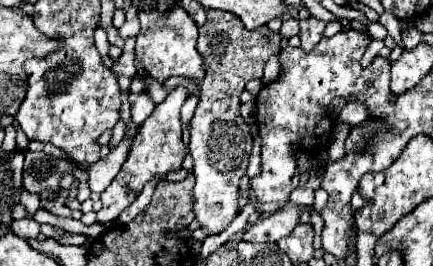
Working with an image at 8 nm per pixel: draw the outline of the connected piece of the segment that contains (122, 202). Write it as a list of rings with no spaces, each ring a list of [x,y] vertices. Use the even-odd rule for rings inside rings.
[[[177,86],[173,92],[167,94],[167,98],[161,104],[155,106],[151,116],[139,126],[139,132],[131,140],[131,150],[129,150],[125,164],[121,166],[121,170],[113,178],[113,182],[101,192],[103,208],[97,212],[97,222],[101,222],[101,224],[115,222],[117,216],[137,198],[137,194],[143,190],[145,182],[151,176],[163,178],[167,172],[181,168],[181,162],[183,162],[183,156],[187,154],[187,148],[183,144],[183,138],[181,138],[183,126],[179,122],[179,110],[181,110],[183,102],[187,100],[187,96],[189,96],[187,88]]]

